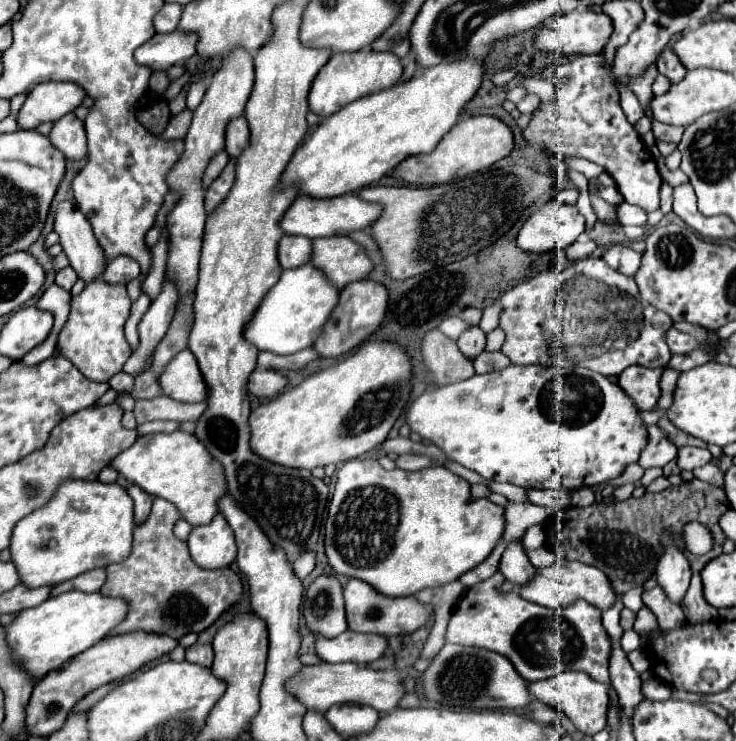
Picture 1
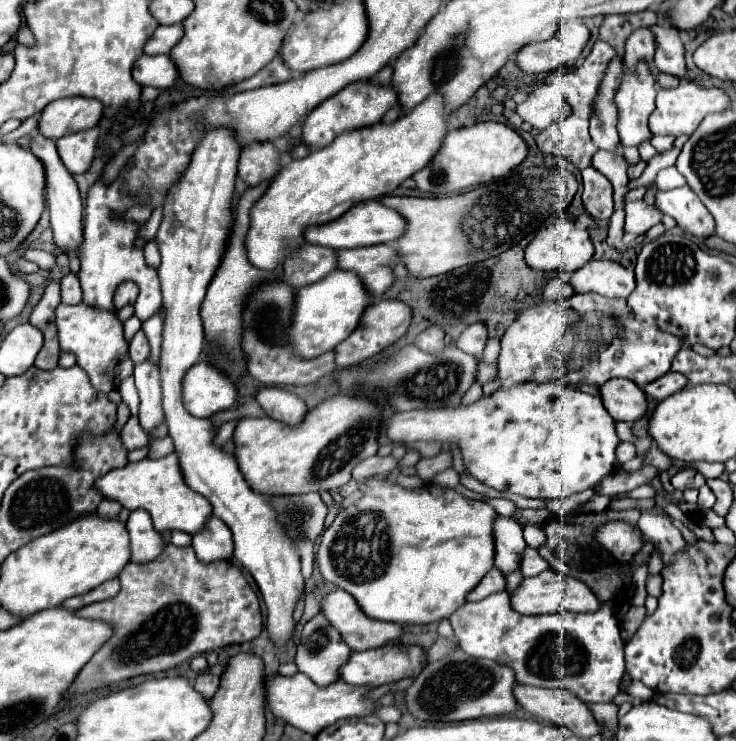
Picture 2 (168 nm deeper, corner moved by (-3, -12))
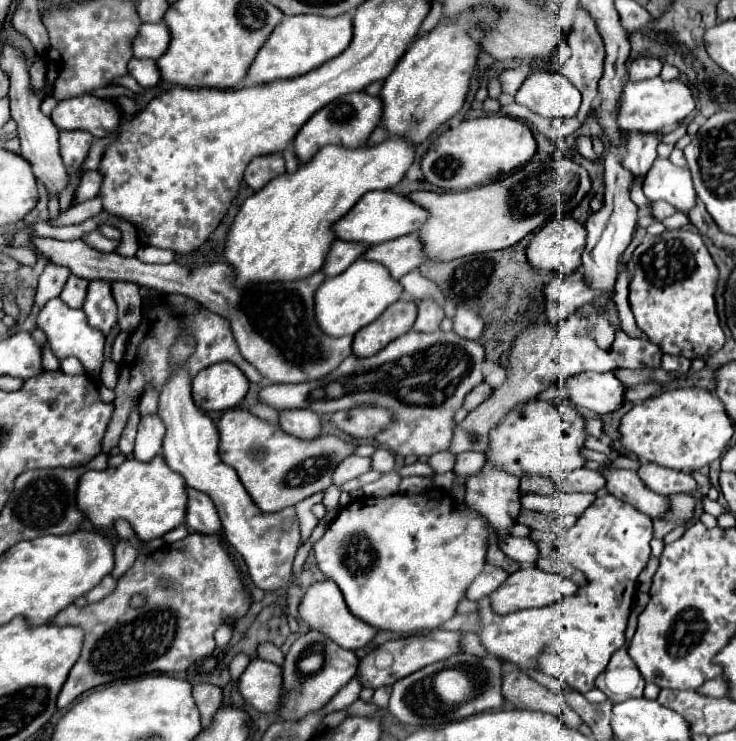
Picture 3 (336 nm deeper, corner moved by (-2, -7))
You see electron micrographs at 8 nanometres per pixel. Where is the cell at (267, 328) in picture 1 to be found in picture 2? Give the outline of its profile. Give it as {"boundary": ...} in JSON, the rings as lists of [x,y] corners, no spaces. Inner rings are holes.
{"boundary":[[[331,272],[327,280],[311,286],[303,286],[295,296],[295,316],[291,324],[291,344],[295,344],[295,352],[299,356],[315,358],[337,344],[341,344],[357,326],[363,312],[375,302],[375,298],[367,292],[365,284],[355,272]]]}

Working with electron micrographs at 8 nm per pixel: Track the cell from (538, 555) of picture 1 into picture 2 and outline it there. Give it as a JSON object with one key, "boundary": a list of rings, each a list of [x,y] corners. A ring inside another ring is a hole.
{"boundary":[[[525,548],[523,556],[521,556],[521,562],[519,562],[519,572],[523,576],[537,576],[545,568],[549,568],[549,564],[539,556],[539,552],[535,548]]]}

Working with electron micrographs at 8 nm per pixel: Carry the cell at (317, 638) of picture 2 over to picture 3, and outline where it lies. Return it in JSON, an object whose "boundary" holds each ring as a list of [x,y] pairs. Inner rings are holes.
{"boundary":[[[308,629],[304,635],[300,635],[292,643],[290,651],[286,653],[286,661],[284,661],[282,669],[284,669],[284,685],[290,689],[290,693],[286,695],[284,705],[280,709],[280,719],[284,719],[284,721],[298,721],[306,713],[324,707],[340,691],[340,687],[344,687],[356,675],[358,657],[356,657],[354,651],[344,649],[344,647],[338,647],[338,643],[334,643],[330,637],[322,635],[320,631]],[[314,653],[320,653],[322,655],[322,665],[316,671],[308,673],[300,665],[302,665],[302,661],[306,657],[310,657]]]}

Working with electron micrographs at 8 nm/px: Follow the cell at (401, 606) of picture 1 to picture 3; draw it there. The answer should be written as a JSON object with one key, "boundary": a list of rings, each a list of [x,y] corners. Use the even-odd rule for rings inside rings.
{"boundary":[[[322,581],[322,583],[314,583],[306,595],[302,597],[300,603],[300,617],[312,627],[322,631],[324,635],[328,635],[332,641],[336,641],[340,647],[344,649],[360,649],[366,647],[368,643],[372,643],[372,639],[376,637],[376,629],[372,629],[368,623],[364,623],[362,619],[354,617],[350,613],[350,609],[346,607],[346,601],[342,597],[342,591],[338,589],[338,585],[334,581]]]}

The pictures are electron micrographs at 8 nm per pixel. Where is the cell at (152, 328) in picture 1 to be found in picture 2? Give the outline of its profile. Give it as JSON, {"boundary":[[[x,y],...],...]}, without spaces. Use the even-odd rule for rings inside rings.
{"boundary":[[[145,360],[135,366],[133,376],[135,376],[135,386],[137,386],[139,398],[141,398],[139,422],[141,422],[141,428],[149,434],[163,422],[159,368],[155,368],[155,364],[147,364],[147,360]]]}

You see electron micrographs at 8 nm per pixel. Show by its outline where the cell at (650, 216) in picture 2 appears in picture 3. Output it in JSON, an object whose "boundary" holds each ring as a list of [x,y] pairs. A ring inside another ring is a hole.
{"boundary":[[[658,201],[658,203],[652,203],[652,205],[650,205],[650,213],[652,213],[652,217],[654,217],[656,221],[662,221],[662,219],[666,219],[666,217],[674,215],[674,213],[676,213],[676,209],[674,209],[674,207],[670,207],[668,203]]]}

